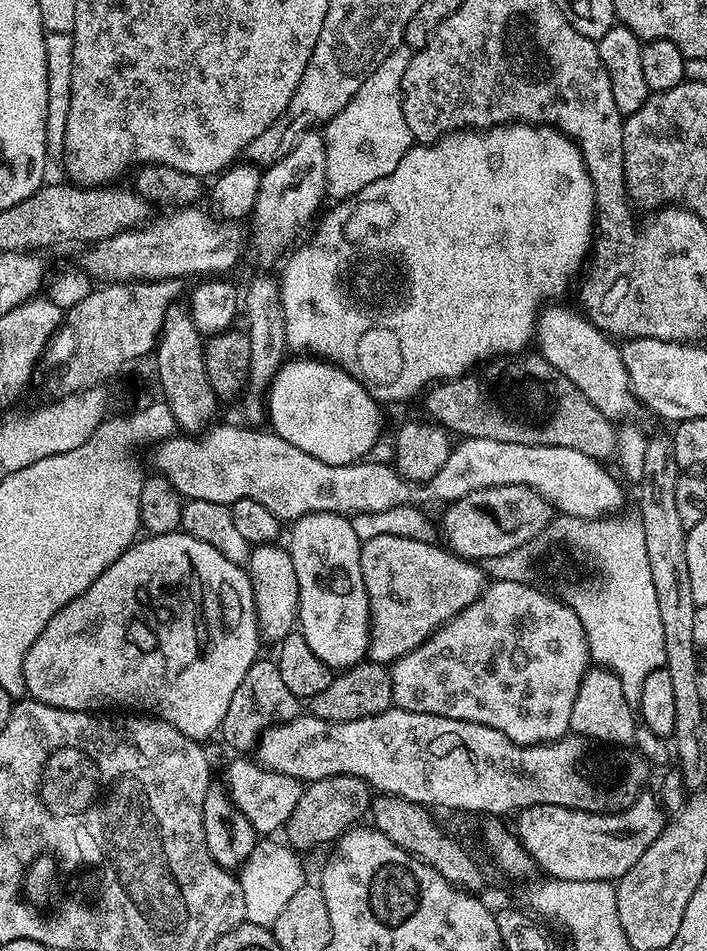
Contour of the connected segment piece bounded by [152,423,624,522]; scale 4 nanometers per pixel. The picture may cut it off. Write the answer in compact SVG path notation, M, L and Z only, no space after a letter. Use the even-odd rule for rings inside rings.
M217 423L215 426L211 427L208 429L207 432L203 433L199 438L197 438L195 435L192 434L177 434L174 436L171 436L170 439L168 440L162 440L159 441L155 445L154 451L156 453L153 454L152 460L154 463L156 463L156 468L155 471L159 473L159 475L165 476L166 479L174 486L174 490L178 493L180 493L181 497L183 497L184 500L201 500L202 502L218 502L219 504L227 504L231 505L234 502L238 502L242 498L250 498L254 502L262 502L262 506L266 506L266 510L270 510L270 514L274 514L280 521L282 522L294 522L297 518L300 516L305 516L306 514L310 514L311 512L337 512L340 516L347 516L349 518L355 518L365 512L390 512L393 510L400 510L403 509L405 506L424 506L424 503L427 502L427 500L444 500L443 502L451 502L453 500L460 500L462 497L464 497L466 494L470 494L474 490L482 490L483 488L493 488L494 486L506 486L509 484L510 486L526 486L527 488L532 488L535 490L536 494L538 496L543 496L545 500L548 501L549 504L552 505L553 509L557 513L566 515L566 516L577 516L578 518L582 518L583 520L598 520L601 519L605 514L614 514L617 512L616 511L624 502L624 492L622 489L620 489L620 484L618 481L615 480L614 477L611 476L610 473L607 472L605 465L601 463L599 460L595 460L594 458L590 458L586 454L582 454L582 450L570 450L566 446L534 446L533 444L519 444L518 442L494 442L494 438L474 438L473 436L461 439L459 443L453 447L452 453L448 455L446 458L445 464L442 466L442 470L438 470L438 474L434 474L434 478L430 478L425 482L424 484L413 484L411 480L407 480L406 478L402 478L399 474L399 472L396 471L395 467L391 463L375 463L375 462L357 462L354 464L343 464L342 466L334 466L333 464L327 464L326 462L318 462L318 458L314 458L310 454L306 454L302 450L298 450L296 446L290 446L290 442L286 442L281 436L277 436L275 432L271 430L265 430L265 432L258 432L262 430L257 430L255 427L252 426L241 426L242 428L235 428L234 425L232 424L220 424Z

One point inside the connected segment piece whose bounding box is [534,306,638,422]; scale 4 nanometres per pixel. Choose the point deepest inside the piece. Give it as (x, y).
(572, 344)

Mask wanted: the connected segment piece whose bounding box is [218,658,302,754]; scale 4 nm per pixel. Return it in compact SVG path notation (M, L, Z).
M257 659L256 663L250 666L250 670L246 670L246 678L242 678L242 686L234 690L234 698L230 698L230 707L226 709L226 718L222 718L220 723L219 739L224 739L236 754L251 753L257 747L260 736L268 728L286 723L302 712L302 701L290 694L282 674L278 674L275 659L264 659Z

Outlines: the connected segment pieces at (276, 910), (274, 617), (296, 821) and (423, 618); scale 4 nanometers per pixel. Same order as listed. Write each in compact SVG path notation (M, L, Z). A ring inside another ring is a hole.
M261 839L238 872L242 898L246 902L244 919L249 924L271 926L278 914L282 914L286 902L290 902L290 898L294 898L294 894L298 894L298 890L302 890L306 883L304 868L296 857L299 855L287 843L275 844L272 840L275 839Z
M279 543L258 544L248 553L246 571L252 589L254 590L254 602L256 603L256 621L260 627L261 641L272 643L272 646L279 645L282 638L286 638L297 627L298 624L298 574L294 574L294 562L290 558L287 547Z
M331 776L311 781L301 791L298 806L290 814L286 825L287 843L293 849L316 848L319 844L331 845L349 828L369 815L374 799L373 789L357 776Z
M394 534L368 536L361 543L360 565L372 615L367 654L371 663L395 664L398 658L422 646L446 621L453 620L484 593L483 567L437 544Z

